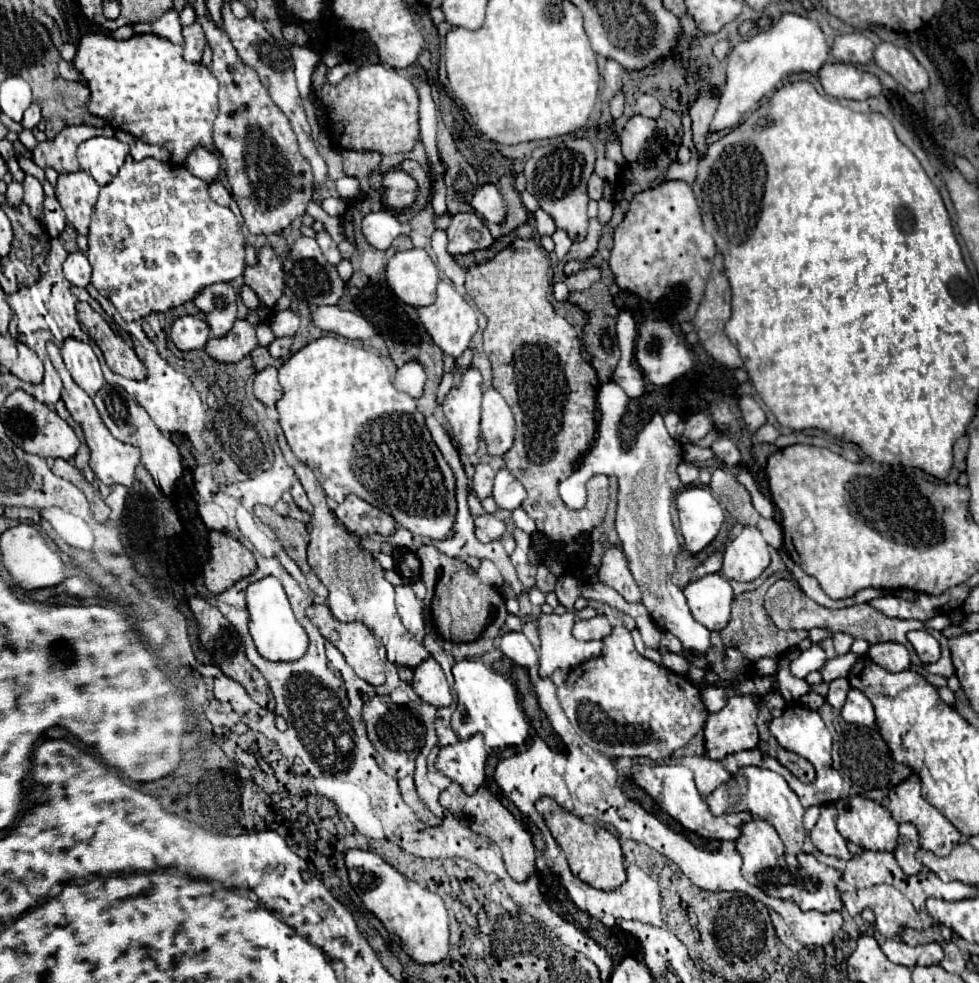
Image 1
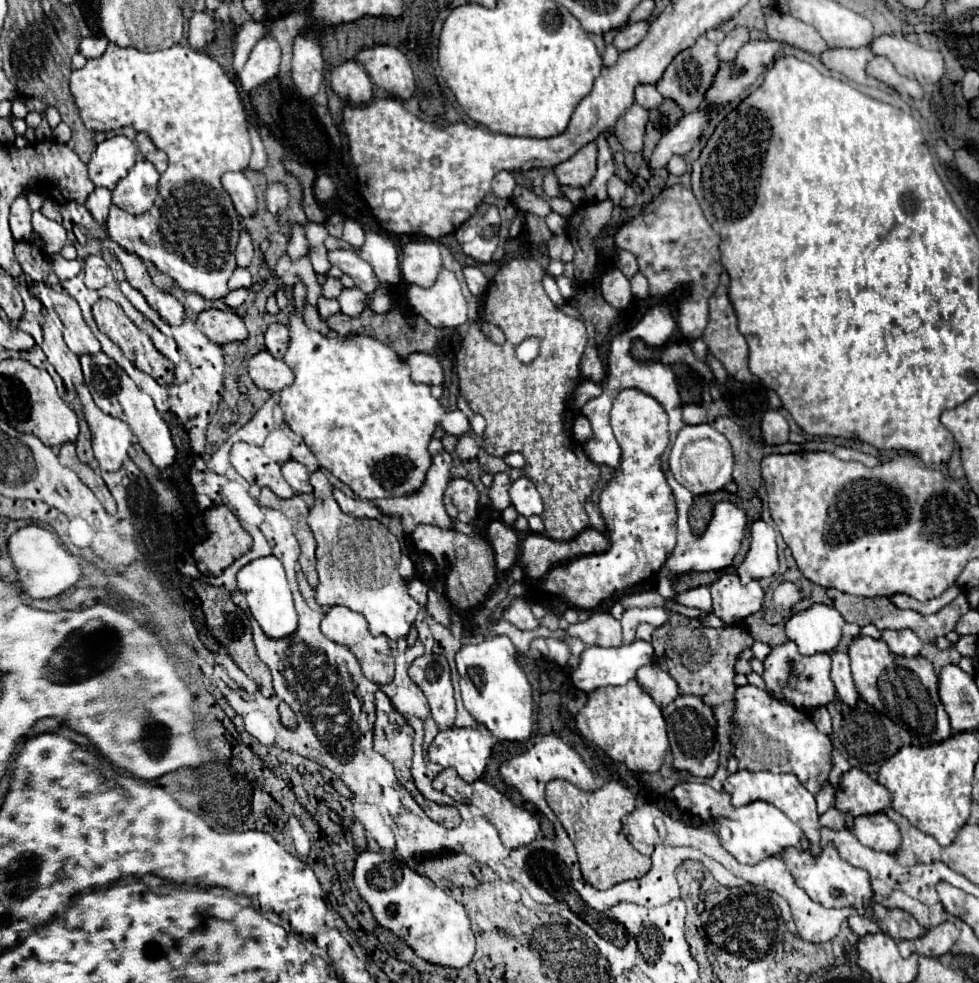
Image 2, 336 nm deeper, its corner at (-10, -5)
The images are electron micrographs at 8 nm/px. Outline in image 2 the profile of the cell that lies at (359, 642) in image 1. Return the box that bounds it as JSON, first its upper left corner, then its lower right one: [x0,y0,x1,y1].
[322,605,394,685]

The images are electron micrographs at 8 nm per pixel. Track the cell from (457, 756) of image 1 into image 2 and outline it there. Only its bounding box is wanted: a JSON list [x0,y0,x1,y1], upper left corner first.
[428,727,494,783]

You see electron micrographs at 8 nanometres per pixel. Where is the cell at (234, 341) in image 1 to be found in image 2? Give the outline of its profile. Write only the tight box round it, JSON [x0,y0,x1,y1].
[196,309,248,345]

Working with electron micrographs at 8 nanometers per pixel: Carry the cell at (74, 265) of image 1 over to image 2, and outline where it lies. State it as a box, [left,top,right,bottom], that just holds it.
[84,255,114,289]

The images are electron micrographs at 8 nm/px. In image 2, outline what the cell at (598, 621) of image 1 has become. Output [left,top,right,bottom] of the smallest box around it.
[566,611,622,647]

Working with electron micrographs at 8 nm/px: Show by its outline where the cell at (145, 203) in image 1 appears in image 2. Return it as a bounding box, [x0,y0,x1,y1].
[112,159,160,215]

